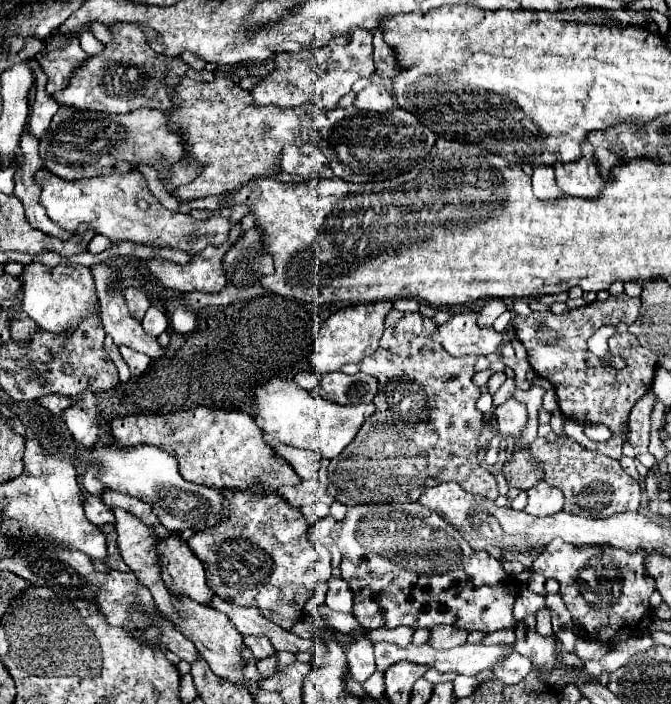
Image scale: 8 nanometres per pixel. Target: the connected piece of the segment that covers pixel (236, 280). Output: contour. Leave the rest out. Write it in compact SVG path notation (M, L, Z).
M253 227L249 231L243 233L243 237L231 245L231 249L227 251L225 259L223 259L223 269L225 269L225 275L227 275L227 285L221 293L199 293L199 291L193 291L187 295L187 305L191 309L201 309L205 305L229 305L229 303L235 303L235 301L241 301L241 299L253 299L253 297L259 297L265 293L265 287L261 287L261 277L265 275L273 275L275 269L273 269L273 257L271 253L265 251L265 245L263 245L263 233L259 227Z

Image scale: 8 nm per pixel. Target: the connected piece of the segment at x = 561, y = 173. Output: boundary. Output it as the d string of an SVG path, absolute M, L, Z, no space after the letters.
M587 140L582 143L581 151L582 156L579 161L553 165L553 169L555 169L557 185L565 195L593 199L601 195L605 181L597 171L595 151Z

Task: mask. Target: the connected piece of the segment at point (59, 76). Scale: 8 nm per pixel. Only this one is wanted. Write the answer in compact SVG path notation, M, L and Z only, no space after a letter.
M57 31L53 33L53 39L47 45L45 55L37 55L37 61L41 69L47 75L47 93L53 95L61 91L73 73L73 69L87 59L87 53L81 49L77 37L65 39Z

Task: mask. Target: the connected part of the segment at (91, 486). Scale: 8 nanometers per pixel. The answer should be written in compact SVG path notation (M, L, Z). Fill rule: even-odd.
M89 465L87 471L83 473L83 487L85 487L91 495L95 495L95 497L103 497L103 493L105 493L107 489L105 489L105 485L101 485L101 481L97 479L97 473L99 473L97 465Z

